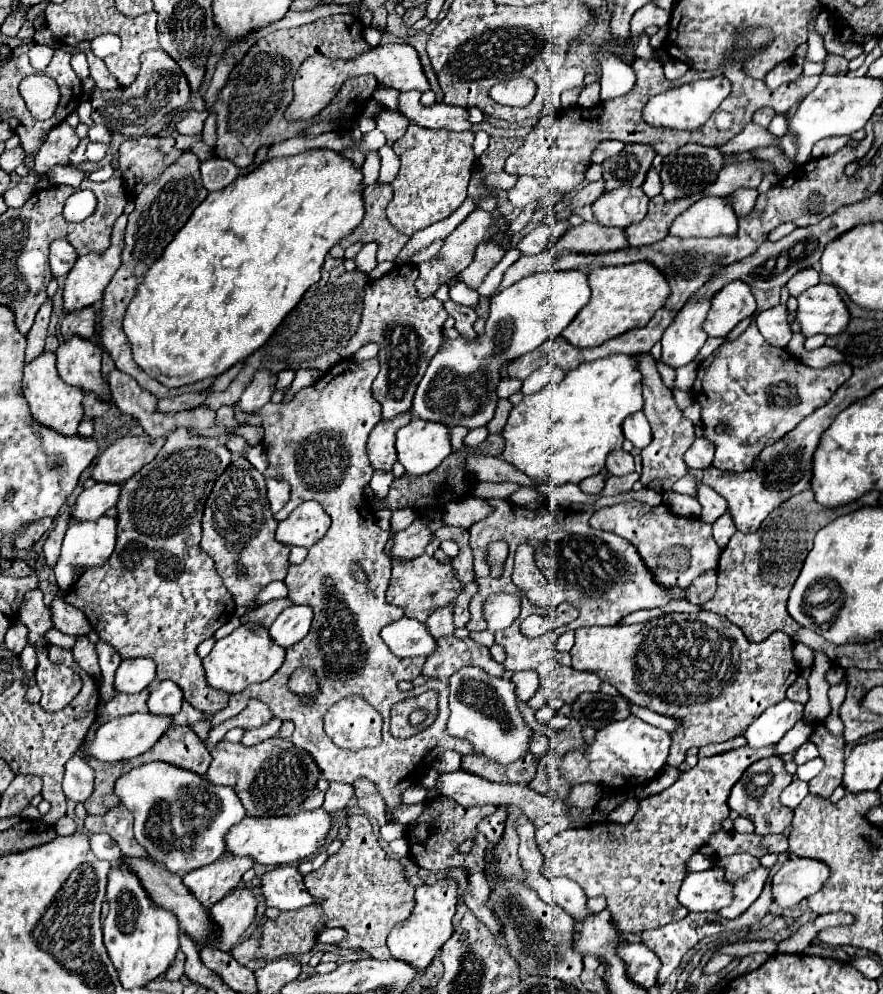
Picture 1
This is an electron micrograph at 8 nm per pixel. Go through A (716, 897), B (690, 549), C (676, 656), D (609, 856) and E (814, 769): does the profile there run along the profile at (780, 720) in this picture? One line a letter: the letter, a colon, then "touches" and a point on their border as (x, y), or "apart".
A: apart
B: apart
C: touches (762, 713)
D: touches (761, 747)
E: apart

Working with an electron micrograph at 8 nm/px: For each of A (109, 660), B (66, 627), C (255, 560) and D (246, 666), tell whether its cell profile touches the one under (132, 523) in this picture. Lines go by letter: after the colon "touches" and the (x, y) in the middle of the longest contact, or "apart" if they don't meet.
A: touches (112, 647)
B: touches (78, 609)
C: touches (201, 538)
D: touches (208, 682)

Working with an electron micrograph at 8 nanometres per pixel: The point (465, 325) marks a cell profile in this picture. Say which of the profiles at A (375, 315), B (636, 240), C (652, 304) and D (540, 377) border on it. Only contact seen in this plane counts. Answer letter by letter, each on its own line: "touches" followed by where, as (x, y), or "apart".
A: touches (444, 309)
B: apart
C: apart
D: apart

